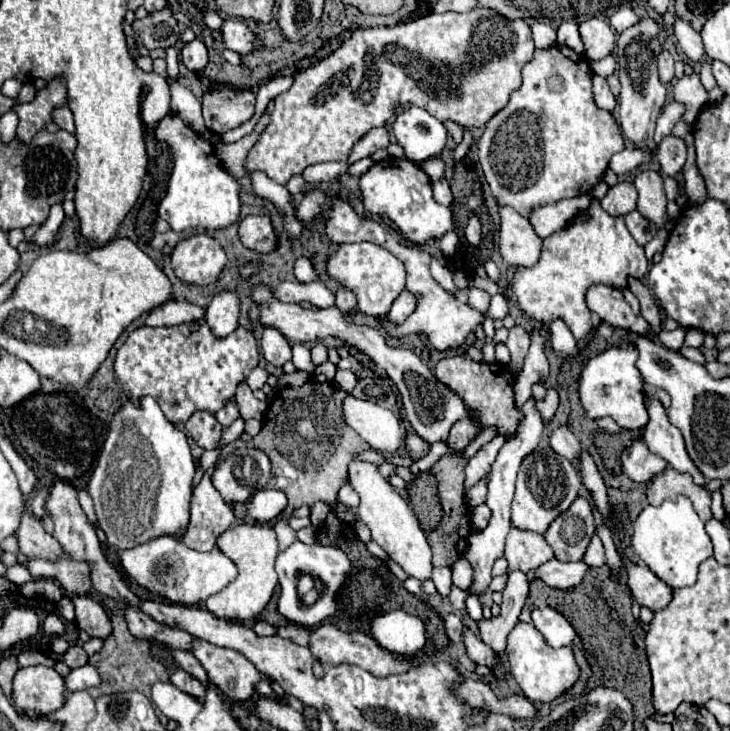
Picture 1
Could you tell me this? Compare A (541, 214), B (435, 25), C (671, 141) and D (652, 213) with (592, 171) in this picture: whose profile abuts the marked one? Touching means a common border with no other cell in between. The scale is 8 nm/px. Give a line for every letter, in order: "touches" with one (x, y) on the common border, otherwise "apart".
A: touches (557, 201)
B: touches (513, 91)
C: apart
D: apart

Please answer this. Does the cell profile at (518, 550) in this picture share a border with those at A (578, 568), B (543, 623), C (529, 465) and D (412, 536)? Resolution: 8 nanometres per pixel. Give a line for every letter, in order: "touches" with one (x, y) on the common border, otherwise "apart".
A: touches (539, 565)
B: apart
C: touches (527, 529)
D: apart

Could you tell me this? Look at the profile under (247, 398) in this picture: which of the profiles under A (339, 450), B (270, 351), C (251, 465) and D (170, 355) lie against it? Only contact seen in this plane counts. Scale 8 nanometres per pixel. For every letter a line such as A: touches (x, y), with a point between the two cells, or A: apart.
A: touches (265, 412)
B: apart
C: apart
D: touches (237, 385)

